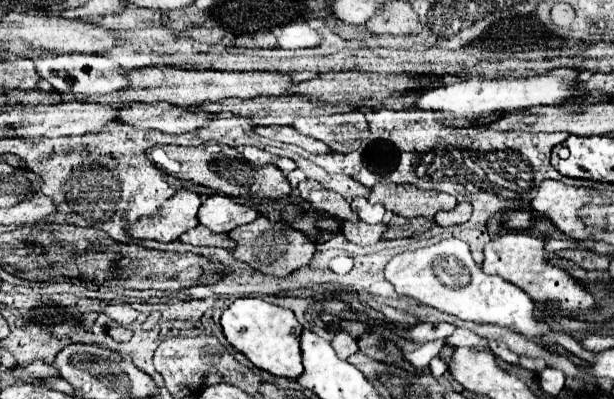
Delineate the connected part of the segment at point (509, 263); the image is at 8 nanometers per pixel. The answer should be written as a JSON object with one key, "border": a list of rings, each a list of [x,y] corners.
{"border":[[[528,233],[498,235],[496,239],[492,239],[484,247],[484,273],[498,275],[508,283],[518,285],[538,305],[552,303],[560,311],[586,311],[586,309],[592,309],[594,307],[594,297],[578,281],[572,281],[572,277],[568,277],[568,273],[564,273],[564,269],[550,265],[544,259],[542,245],[544,245],[542,239],[530,237]]]}

